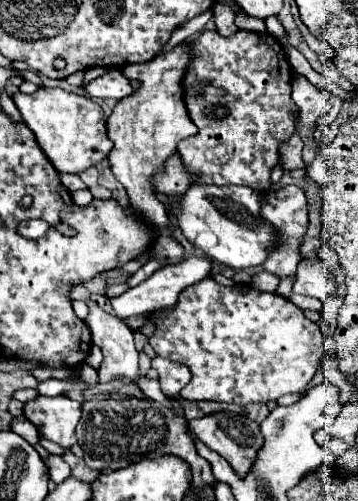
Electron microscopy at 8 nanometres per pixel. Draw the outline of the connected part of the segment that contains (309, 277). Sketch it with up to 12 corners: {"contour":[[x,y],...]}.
{"contour":[[323,260],[299,264],[295,294],[321,302],[335,294],[335,280]]}

